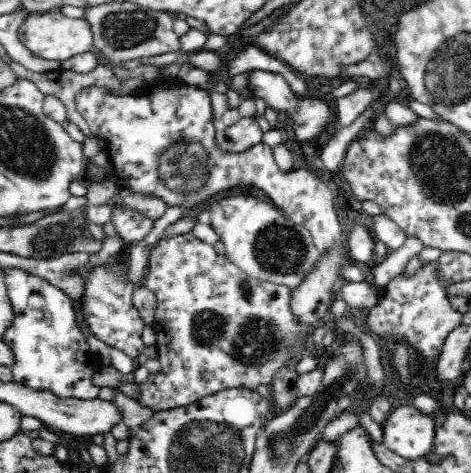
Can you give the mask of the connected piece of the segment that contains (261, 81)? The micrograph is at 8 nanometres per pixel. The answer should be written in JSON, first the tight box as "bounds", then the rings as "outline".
{"bounds":[245,69,334,143],"outline":[[[252,69],[245,93],[253,98],[262,98],[267,106],[271,106],[280,111],[284,116],[294,121],[293,130],[296,139],[300,143],[320,137],[320,133],[324,133],[324,131],[332,125],[332,121],[334,121],[334,111],[330,111],[330,107],[326,101],[318,99],[318,97],[312,97],[312,95],[309,94],[299,99],[299,97],[292,92],[292,88],[288,85],[285,77],[279,73]]]}

